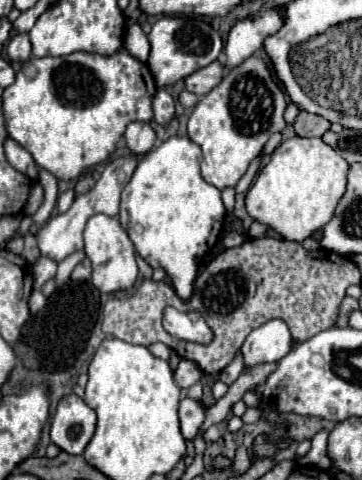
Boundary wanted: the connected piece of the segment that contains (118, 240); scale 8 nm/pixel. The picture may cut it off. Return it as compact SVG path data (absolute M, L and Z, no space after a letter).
M95 214L89 218L85 226L85 254L91 260L93 266L93 286L101 290L101 294L113 294L119 290L129 290L137 282L137 262L135 262L135 248L127 236L127 232L121 228L117 218Z

